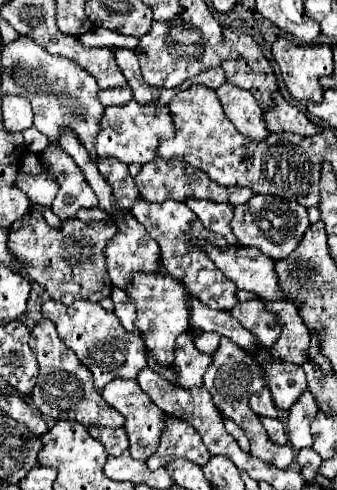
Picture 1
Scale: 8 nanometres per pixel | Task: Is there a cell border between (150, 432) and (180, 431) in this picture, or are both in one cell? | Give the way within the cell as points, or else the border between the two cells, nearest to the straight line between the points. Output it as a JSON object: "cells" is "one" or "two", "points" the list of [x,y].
{"cells":"two","points":[[146,462],[146,460],[148,460],[148,458],[150,458],[152,454],[155,454],[156,450],[158,449],[161,433],[164,429],[165,415]]}

